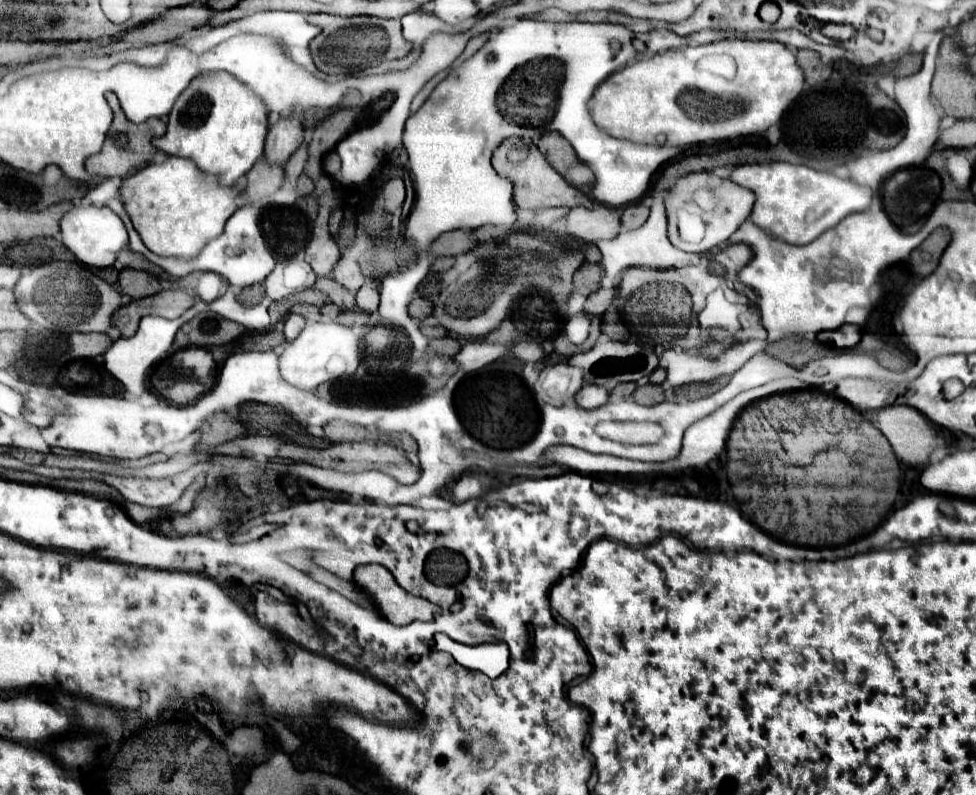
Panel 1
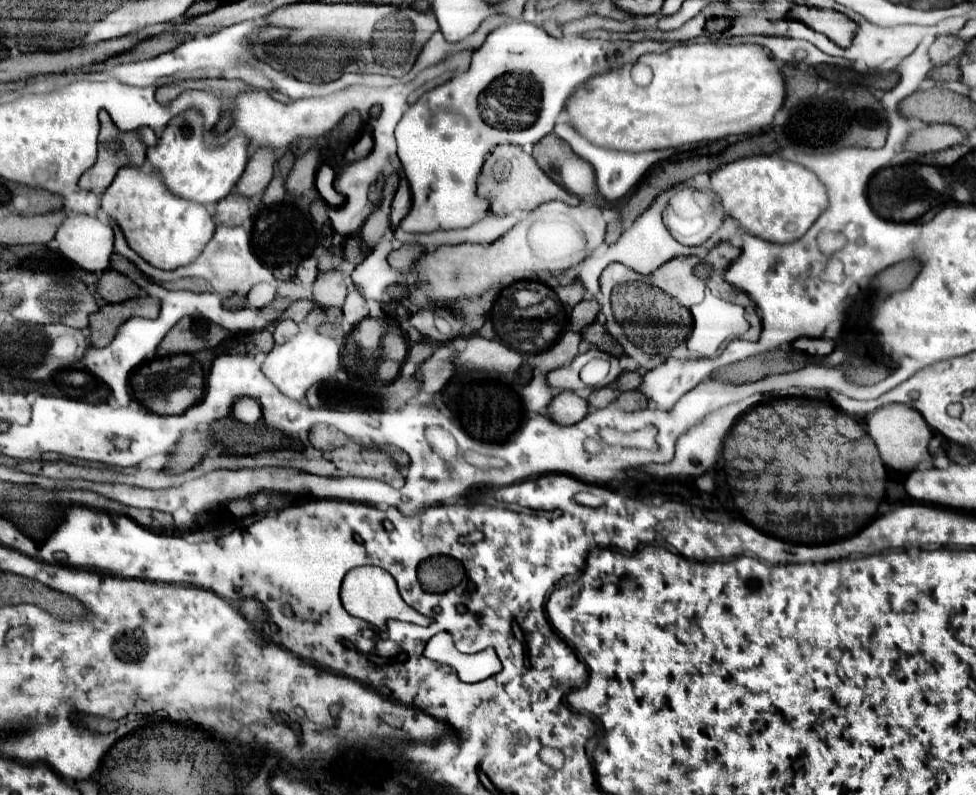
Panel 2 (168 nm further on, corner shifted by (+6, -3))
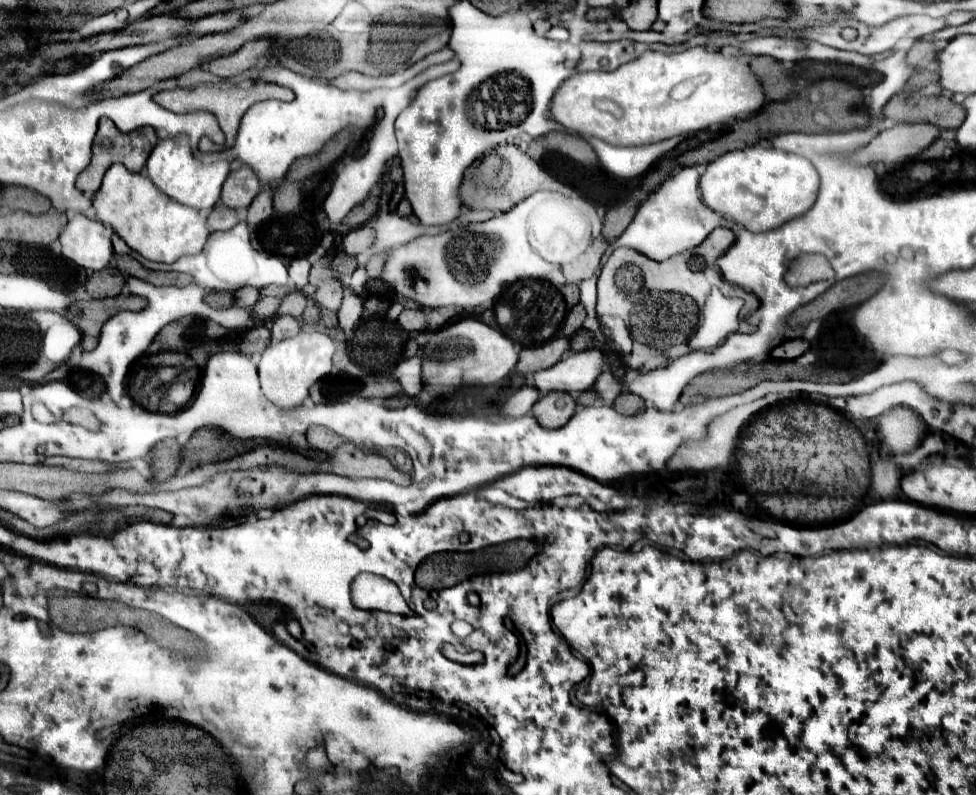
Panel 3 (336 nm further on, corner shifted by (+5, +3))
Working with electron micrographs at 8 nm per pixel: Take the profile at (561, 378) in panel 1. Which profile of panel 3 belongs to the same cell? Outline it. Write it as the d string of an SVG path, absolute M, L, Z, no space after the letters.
M524 385L520 387L502 407L502 413L504 415L510 415L510 417L520 417L520 415L526 415L532 411L534 403L540 399L540 391L536 387L530 387L530 385Z

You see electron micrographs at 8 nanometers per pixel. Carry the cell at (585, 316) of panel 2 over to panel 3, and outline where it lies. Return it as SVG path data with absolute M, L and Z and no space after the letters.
M582 303L574 305L574 307L572 307L572 311L568 313L568 317L566 317L566 321L564 321L564 325L562 325L562 335L570 337L572 333L576 333L576 331L582 327L584 319L586 319L586 309L584 309L584 305L582 305Z

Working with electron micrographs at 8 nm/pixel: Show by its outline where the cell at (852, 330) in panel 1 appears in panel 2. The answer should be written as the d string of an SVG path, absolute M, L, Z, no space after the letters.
M801 337L801 339L793 341L793 345L791 345L793 351L801 351L801 353L807 353L807 355L819 355L819 357L829 355L833 351L833 347L835 347L835 343L829 341L829 339L823 339L823 337L819 337L819 339Z

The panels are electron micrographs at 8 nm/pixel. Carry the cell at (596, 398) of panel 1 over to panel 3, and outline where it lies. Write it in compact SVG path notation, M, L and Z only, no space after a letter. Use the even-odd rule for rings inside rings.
M554 391L554 393L548 393L544 397L540 397L536 401L536 405L532 407L532 415L536 417L536 421L548 429L554 429L556 425L564 425L568 423L568 419L574 415L576 411L576 399L570 395L570 393L560 393L560 391ZM558 399L564 399L564 409L558 409L554 403Z

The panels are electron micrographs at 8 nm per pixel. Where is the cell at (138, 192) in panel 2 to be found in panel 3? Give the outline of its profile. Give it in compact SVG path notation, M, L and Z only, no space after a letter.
M120 163L106 171L104 183L94 197L94 209L98 221L112 225L112 229L128 243L128 247L150 261L174 263L182 255L196 255L202 251L210 235L206 217L198 209L176 203L158 191L158 187L154 187L146 175L132 173Z

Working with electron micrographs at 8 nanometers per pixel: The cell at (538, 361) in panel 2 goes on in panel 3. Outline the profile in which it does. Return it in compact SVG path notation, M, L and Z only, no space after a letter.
M562 335L550 339L548 343L540 345L540 347L526 347L520 351L516 369L524 375L536 373L540 369L548 369L554 363L558 363L568 349L570 349L570 339L562 337Z

